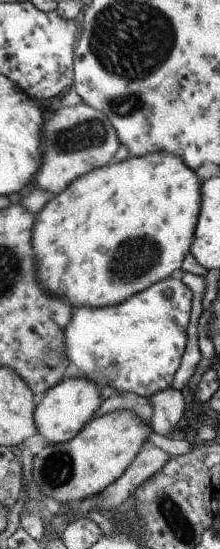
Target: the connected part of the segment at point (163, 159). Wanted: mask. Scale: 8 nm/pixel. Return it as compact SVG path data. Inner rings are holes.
M153 152L140 158L128 156L122 162L108 163L106 166L102 166L102 168L97 168L88 174L84 174L84 176L74 181L64 192L57 194L36 215L36 224L38 226L35 225L33 229L33 249L34 252L38 252L36 256L42 258L42 274L37 274L38 280L44 284L44 288L50 294L54 294L58 298L66 298L72 304L72 308L75 309L82 308L82 306L88 306L88 308L118 306L118 304L122 304L122 302L126 302L128 298L134 296L134 294L138 294L143 290L149 289L150 286L154 286L156 282L162 282L162 280L170 278L172 272L182 266L182 260L186 258L186 254L191 252L190 244L192 244L192 240L195 237L194 230L197 230L196 222L198 222L202 207L201 189L202 182L196 176L196 172L190 170L186 166L186 163L182 162L182 158L178 158L174 154L168 154L168 152Z

